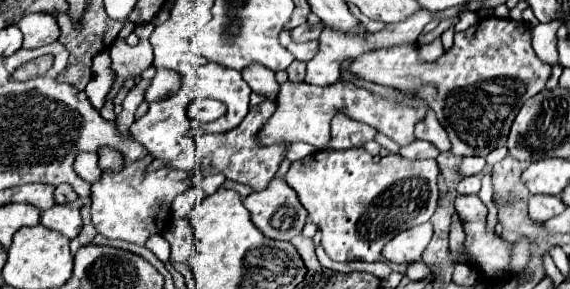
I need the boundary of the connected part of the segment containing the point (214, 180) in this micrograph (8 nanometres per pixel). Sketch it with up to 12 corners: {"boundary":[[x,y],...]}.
{"boundary":[[209,175],[201,181],[205,195],[219,189],[225,177]]}

